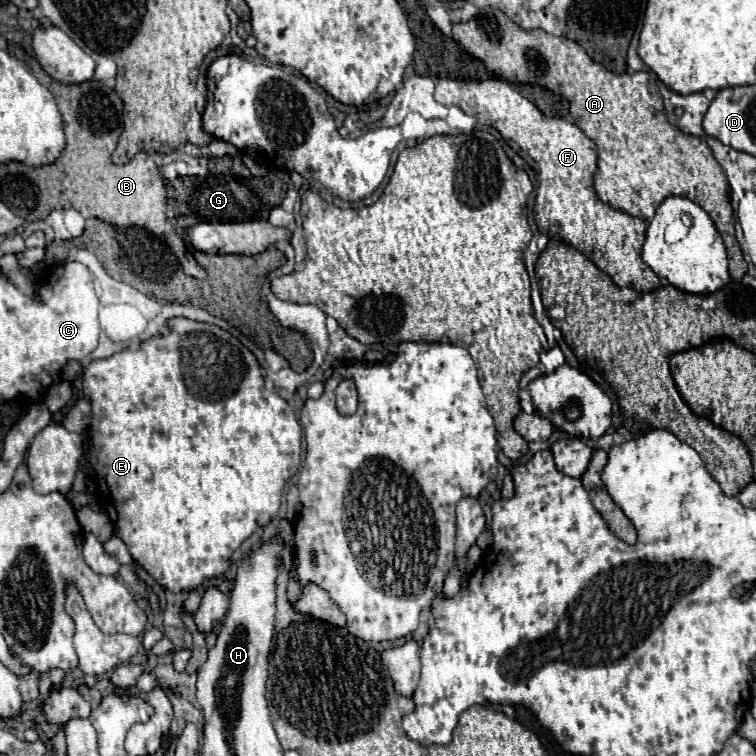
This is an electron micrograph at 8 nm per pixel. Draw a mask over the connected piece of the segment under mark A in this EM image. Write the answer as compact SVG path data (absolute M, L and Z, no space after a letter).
M483 8L469 22L453 24L453 40L465 52L479 58L499 78L507 82L519 82L519 84L537 84L569 100L571 116L575 124L583 130L587 138L591 138L597 144L599 160L597 160L597 174L595 174L595 192L605 204L613 206L615 210L627 212L635 218L651 220L657 206L667 196L685 196L693 200L711 216L711 220L715 222L725 242L731 278L733 280L743 278L743 274L747 272L747 264L743 260L739 242L735 238L735 220L733 220L733 210L729 202L727 176L723 168L719 166L719 162L713 158L713 152L703 138L685 134L677 126L669 124L665 116L665 108L663 108L663 98L657 86L649 82L649 74L645 72L613 74L605 70L601 64L593 62L577 42L567 40L565 36L559 38L553 34L547 34L545 30L523 30L497 8Z

